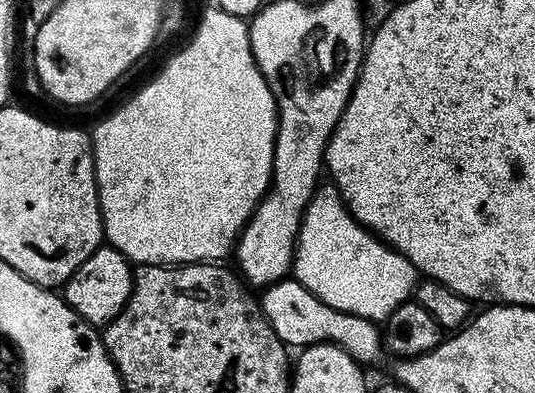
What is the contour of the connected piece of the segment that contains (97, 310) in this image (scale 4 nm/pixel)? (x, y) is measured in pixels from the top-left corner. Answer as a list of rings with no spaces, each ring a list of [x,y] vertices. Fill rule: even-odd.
[[[103,244],[85,260],[85,264],[81,264],[81,268],[77,268],[77,272],[73,272],[68,282],[63,283],[61,297],[77,316],[87,321],[88,326],[105,328],[123,311],[134,286],[132,263],[119,250]]]

